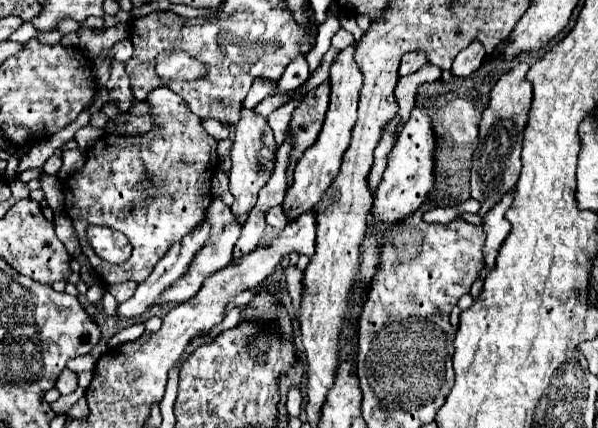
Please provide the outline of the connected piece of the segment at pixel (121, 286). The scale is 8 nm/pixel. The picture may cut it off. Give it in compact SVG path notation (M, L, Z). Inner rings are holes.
M125 281L125 283L117 283L117 285L109 285L107 291L117 299L117 303L123 303L125 299L133 297L135 287L137 287L137 283L133 283L133 281Z

